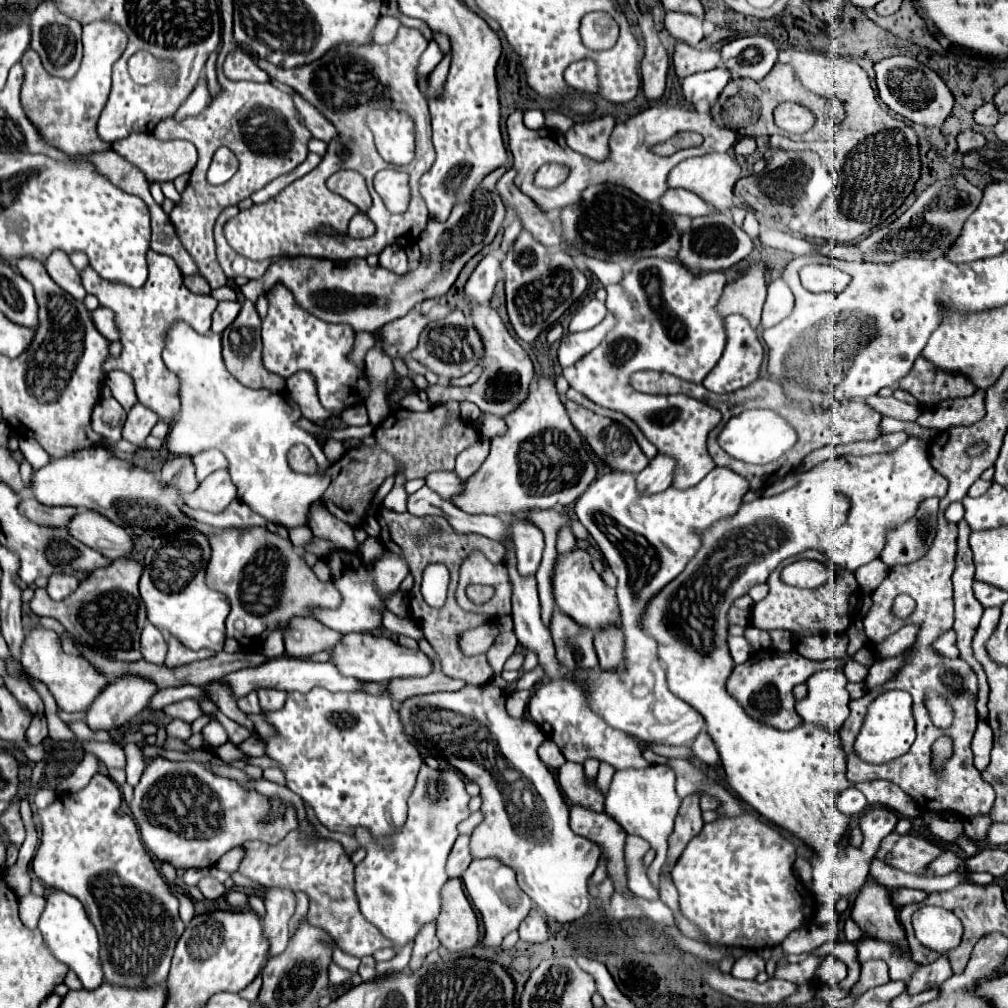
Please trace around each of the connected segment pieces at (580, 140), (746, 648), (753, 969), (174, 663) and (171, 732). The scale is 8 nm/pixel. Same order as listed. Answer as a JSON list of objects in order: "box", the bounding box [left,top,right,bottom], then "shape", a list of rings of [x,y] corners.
[{"box":[565,117,613,161],"shape":[[[599,117],[593,121],[575,123],[565,133],[566,143],[573,151],[589,159],[605,161],[609,157],[609,135],[613,131],[613,125],[613,117]]]},{"box":[729,637,751,663],"shape":[[[729,637],[729,649],[735,663],[745,663],[751,657],[751,643],[745,637]]]},{"box":[731,953,765,979],"shape":[[[751,953],[751,955],[745,955],[743,959],[735,961],[731,975],[737,979],[755,979],[761,971],[765,971],[765,961],[759,955]]]},{"box":[165,635,215,667],"shape":[[[171,635],[167,637],[167,645],[169,645],[169,653],[165,659],[167,667],[179,667],[179,665],[187,665],[191,661],[199,661],[199,659],[207,659],[211,655],[215,655],[209,649],[201,649],[201,651],[191,651],[187,649],[179,639],[173,639]]]},{"box":[166,719,192,740],"shape":[[[179,719],[172,720],[166,725],[167,736],[186,740],[192,735],[191,725]]]}]

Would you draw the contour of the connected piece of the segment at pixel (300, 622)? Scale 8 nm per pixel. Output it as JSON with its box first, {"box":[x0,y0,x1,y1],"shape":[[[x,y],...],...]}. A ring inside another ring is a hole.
{"box":[285,617,341,659],"shape":[[[295,617],[285,631],[285,651],[291,657],[307,659],[313,653],[333,649],[341,641],[341,633],[325,627],[317,619]]]}

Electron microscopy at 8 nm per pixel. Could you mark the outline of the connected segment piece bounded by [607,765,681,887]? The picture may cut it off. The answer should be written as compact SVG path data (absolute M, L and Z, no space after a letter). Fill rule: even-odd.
M649 765L645 769L615 771L607 795L607 813L629 835L643 837L657 851L657 857L649 869L649 877L655 887L659 885L659 871L667 857L667 839L673 833L673 823L679 813L679 807L681 797L675 791L675 771L669 765Z

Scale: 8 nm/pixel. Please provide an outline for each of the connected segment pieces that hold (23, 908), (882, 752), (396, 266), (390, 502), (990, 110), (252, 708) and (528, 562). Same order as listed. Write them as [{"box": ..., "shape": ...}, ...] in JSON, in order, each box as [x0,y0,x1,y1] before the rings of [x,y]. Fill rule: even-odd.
[{"box":[19,893,45,929],"shape":[[[31,893],[25,895],[25,897],[19,897],[19,917],[29,929],[35,929],[38,926],[43,909],[45,909],[43,897],[37,897],[37,895],[31,895]]]},{"box":[853,691,915,763],"shape":[[[887,691],[869,706],[867,719],[855,739],[853,751],[867,763],[887,763],[899,757],[901,753],[907,753],[913,741],[915,741],[915,721],[911,715],[911,697],[905,691]]]},{"box":[379,247,409,275],"shape":[[[385,247],[385,251],[379,253],[379,265],[397,273],[397,275],[405,275],[409,271],[409,261],[407,261],[407,253],[399,247]]]},{"box":[383,469,407,513],"shape":[[[399,469],[399,473],[395,476],[395,485],[393,485],[393,489],[387,493],[387,497],[383,499],[383,507],[387,507],[387,509],[391,509],[391,511],[395,511],[395,513],[405,513],[407,511],[407,507],[405,507],[405,503],[407,503],[407,493],[405,493],[405,489],[403,489],[403,483],[405,483],[405,478],[403,475],[403,469]]]},{"box":[973,103,999,127],"shape":[[[985,103],[979,109],[975,109],[973,119],[977,125],[985,125],[985,127],[993,127],[999,121],[999,111],[995,107],[995,103]]]},{"box":[237,691,261,715],"shape":[[[251,691],[251,693],[249,693],[249,695],[245,695],[245,697],[241,697],[237,705],[241,707],[241,711],[243,711],[243,713],[253,713],[253,715],[259,715],[259,713],[261,713],[259,697],[257,697],[257,693],[255,693],[255,691]]]},{"box":[511,517,545,577],"shape":[[[521,517],[511,519],[511,531],[513,531],[513,545],[517,555],[517,571],[525,577],[535,575],[545,547],[541,531],[537,531],[537,527],[523,521]]]}]

